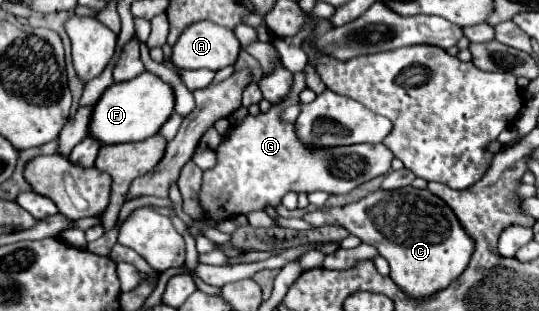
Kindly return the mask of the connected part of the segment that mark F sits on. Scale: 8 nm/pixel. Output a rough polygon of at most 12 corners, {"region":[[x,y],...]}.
{"region":[[144,70],[92,108],[102,146],[154,136],[174,112],[172,88]]}

